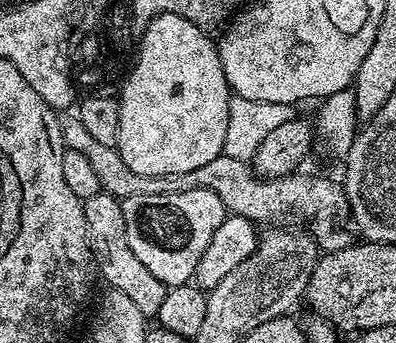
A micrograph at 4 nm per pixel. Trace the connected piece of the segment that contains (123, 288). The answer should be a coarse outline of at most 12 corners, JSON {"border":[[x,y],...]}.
{"border":[[122,200],[83,201],[98,276],[145,319],[158,318],[168,286],[125,235]]}

